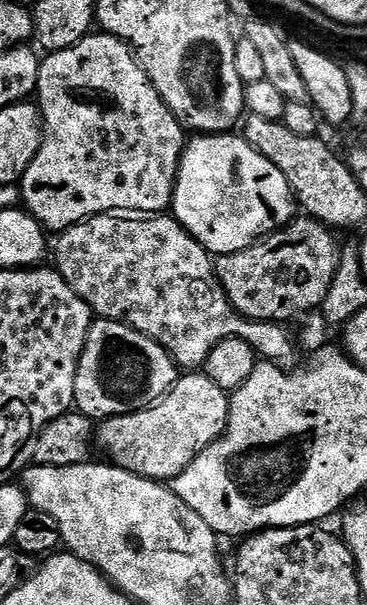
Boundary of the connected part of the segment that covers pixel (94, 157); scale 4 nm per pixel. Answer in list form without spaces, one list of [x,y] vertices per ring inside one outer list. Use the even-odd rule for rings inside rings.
[[[93,32],[71,48],[46,53],[41,58],[35,98],[39,103],[43,123],[41,147],[37,149],[35,160],[31,160],[27,172],[21,178],[19,189],[21,189],[21,198],[25,201],[24,209],[32,214],[33,219],[40,222],[46,231],[60,232],[66,230],[68,226],[79,224],[85,218],[94,218],[97,214],[136,212],[141,216],[161,216],[172,207],[173,187],[177,184],[177,168],[181,165],[181,151],[185,148],[187,134],[151,84],[145,69],[137,63],[137,57],[126,42],[121,42],[115,36],[104,32]]]

